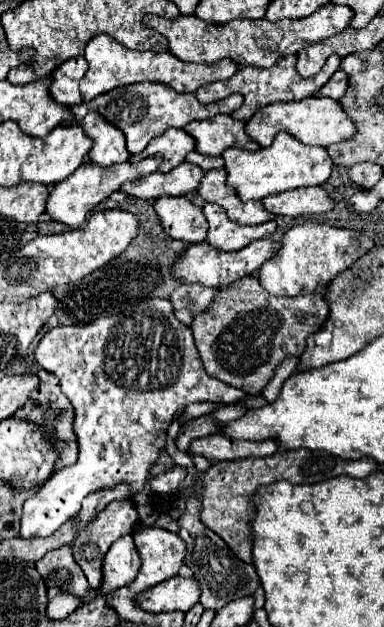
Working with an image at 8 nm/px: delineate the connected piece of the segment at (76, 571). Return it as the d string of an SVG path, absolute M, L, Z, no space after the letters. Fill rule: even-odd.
M62 545L58 549L48 551L38 563L36 563L38 573L46 581L48 587L48 597L56 597L62 591L70 591L76 595L80 601L84 595L88 595L88 581L84 579L84 573L80 565L74 563L72 557L72 547Z

